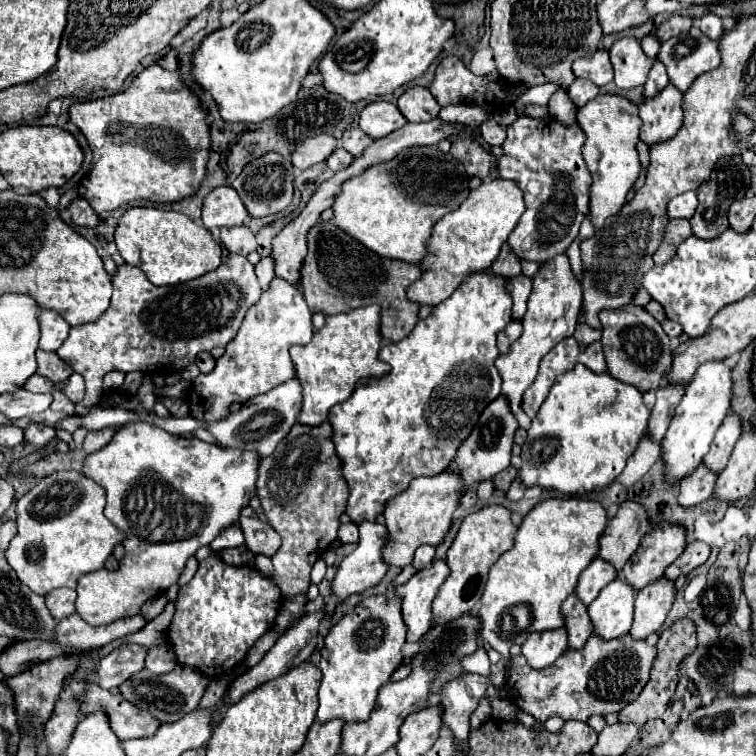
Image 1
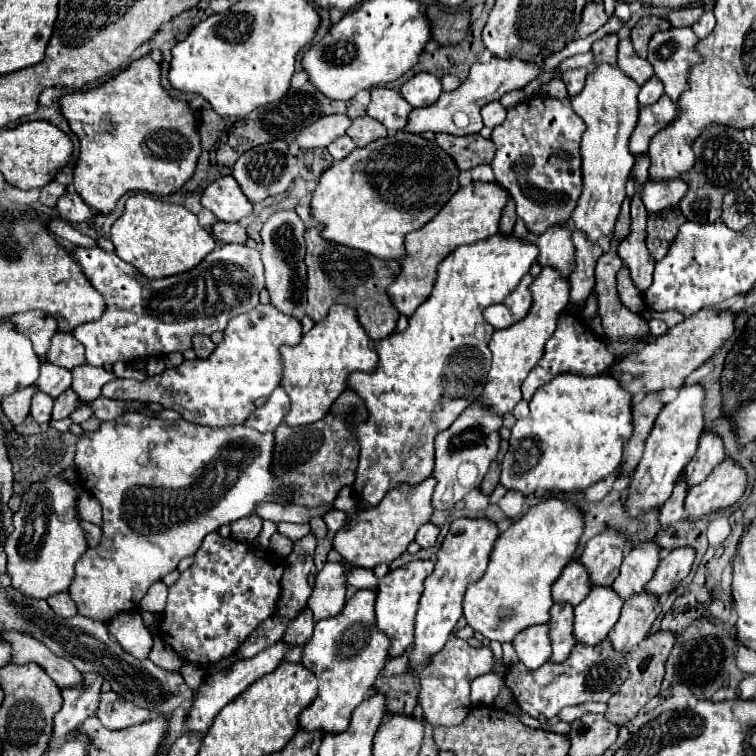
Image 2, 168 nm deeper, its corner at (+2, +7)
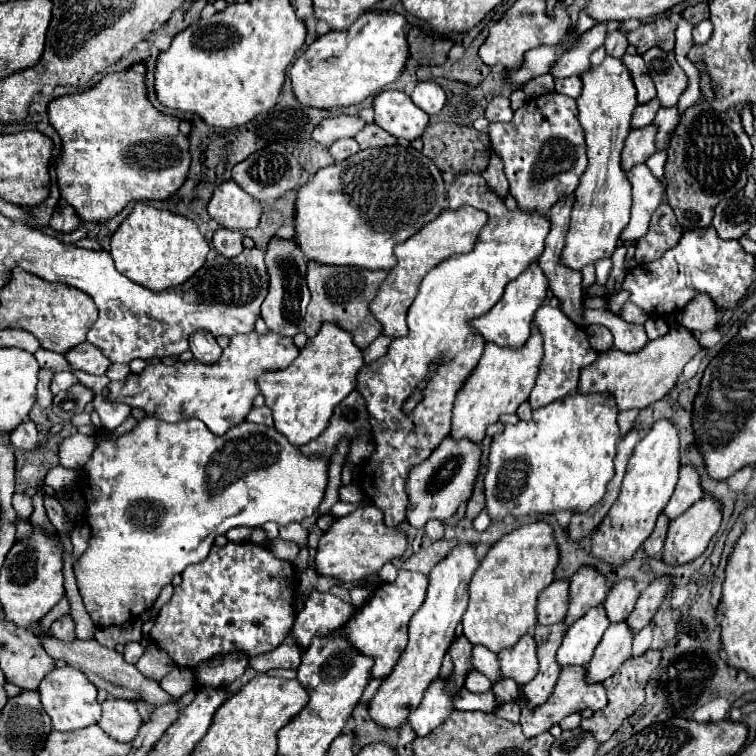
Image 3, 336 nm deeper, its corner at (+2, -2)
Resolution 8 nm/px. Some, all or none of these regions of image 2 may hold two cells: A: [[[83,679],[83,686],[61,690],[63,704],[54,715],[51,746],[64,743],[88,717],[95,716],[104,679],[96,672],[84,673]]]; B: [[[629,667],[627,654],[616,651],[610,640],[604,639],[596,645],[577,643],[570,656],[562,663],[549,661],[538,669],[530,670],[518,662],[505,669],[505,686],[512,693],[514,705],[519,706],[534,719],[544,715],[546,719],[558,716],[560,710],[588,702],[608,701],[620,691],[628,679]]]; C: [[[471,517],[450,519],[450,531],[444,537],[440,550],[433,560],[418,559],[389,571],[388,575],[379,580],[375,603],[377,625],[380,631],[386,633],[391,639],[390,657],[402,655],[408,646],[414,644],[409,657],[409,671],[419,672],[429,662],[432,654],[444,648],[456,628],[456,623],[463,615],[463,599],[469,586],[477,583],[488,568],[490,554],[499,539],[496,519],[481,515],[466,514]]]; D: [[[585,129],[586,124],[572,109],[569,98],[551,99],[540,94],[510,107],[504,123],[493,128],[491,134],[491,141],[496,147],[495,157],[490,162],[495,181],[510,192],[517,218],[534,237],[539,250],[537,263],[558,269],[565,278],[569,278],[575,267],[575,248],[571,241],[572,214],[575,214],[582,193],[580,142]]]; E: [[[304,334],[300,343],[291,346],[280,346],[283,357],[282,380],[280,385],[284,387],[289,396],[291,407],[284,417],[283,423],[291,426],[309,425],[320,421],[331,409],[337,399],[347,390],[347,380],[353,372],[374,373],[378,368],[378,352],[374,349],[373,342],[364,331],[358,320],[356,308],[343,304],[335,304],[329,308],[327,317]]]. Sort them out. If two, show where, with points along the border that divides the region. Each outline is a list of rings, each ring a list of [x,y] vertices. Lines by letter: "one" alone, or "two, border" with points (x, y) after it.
A: one
B: one
C: two, border (434, 559), (433, 570), (422, 583), (423, 588), (415, 615), (413, 642)
D: two, border (571, 227), (551, 228), (534, 237)
E: one

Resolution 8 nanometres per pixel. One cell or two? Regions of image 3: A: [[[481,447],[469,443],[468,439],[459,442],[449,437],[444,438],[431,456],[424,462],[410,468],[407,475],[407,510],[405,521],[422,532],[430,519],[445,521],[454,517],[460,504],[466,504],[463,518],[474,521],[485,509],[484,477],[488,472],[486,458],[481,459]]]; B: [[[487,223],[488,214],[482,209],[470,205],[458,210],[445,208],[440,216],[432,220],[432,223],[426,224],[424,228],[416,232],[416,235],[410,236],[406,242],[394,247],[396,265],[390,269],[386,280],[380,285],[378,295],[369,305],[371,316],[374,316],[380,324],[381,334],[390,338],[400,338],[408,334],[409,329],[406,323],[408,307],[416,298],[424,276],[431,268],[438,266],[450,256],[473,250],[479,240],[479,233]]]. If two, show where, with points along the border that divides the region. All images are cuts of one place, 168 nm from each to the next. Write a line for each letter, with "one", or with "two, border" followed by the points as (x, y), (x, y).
A: two, border (480, 462), (472, 481), (471, 493), (465, 503)
B: one

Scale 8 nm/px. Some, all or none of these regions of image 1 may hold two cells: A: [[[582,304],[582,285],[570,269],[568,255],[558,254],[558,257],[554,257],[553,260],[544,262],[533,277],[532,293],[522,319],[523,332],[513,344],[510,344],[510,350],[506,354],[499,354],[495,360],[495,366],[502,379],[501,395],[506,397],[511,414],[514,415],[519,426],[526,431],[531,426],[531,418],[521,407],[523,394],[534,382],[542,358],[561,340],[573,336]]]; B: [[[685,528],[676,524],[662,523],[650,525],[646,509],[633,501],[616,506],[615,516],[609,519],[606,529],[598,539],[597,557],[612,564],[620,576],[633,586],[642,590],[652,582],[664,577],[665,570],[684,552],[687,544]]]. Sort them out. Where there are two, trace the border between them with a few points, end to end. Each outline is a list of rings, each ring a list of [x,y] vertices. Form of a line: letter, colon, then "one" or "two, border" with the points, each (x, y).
A: one
B: two, border (652, 526), (640, 539), (637, 548), (627, 559), (620, 573)

